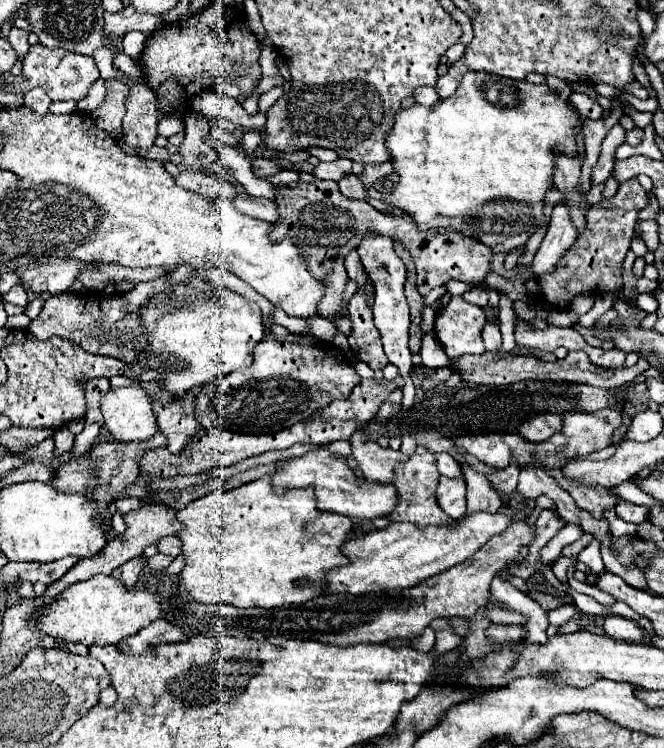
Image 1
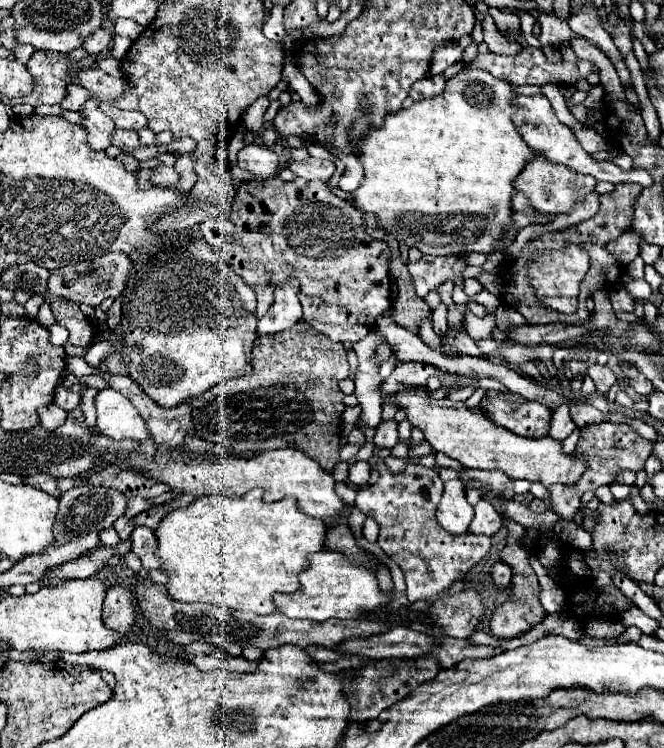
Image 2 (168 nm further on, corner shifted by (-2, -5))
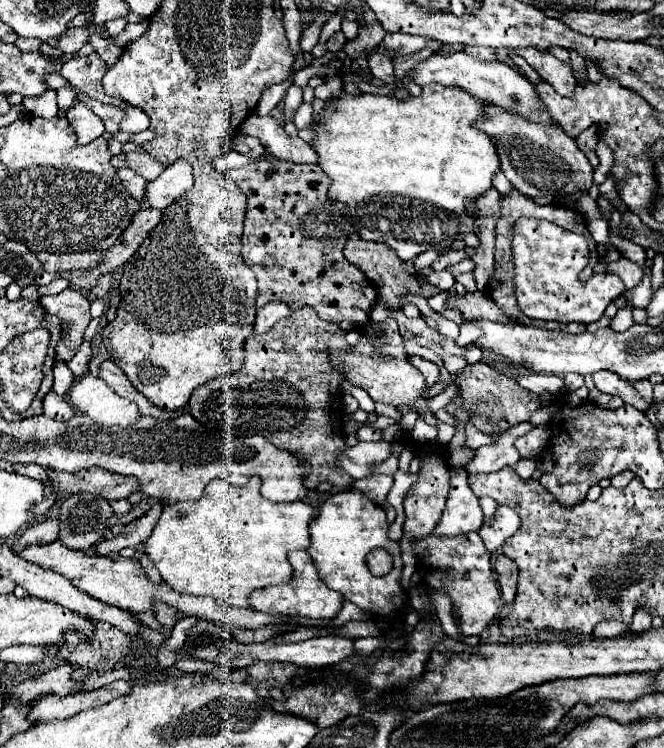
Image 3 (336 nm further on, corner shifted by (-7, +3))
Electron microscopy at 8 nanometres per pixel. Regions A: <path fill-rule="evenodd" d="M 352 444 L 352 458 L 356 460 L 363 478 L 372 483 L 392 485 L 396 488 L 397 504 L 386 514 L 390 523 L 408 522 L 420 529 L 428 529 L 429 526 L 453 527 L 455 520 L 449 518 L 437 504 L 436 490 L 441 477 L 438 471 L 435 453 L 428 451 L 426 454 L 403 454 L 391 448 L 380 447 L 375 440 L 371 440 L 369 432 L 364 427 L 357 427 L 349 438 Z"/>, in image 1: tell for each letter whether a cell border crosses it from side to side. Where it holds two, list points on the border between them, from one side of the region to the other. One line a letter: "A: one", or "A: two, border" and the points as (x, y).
A: one

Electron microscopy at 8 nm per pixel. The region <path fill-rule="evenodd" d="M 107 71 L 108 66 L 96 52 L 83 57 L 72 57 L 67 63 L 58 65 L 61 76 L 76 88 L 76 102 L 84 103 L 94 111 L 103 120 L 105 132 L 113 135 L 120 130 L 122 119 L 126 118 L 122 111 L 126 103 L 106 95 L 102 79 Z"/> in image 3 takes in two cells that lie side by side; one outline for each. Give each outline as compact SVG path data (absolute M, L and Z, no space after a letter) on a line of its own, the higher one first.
M96 52L83 57L72 57L67 63L58 65L58 72L76 90L82 91L96 101L125 108L126 103L124 101L111 98L104 91L102 79L107 71L108 66Z
M76 90L75 100L84 103L91 111L95 112L97 117L103 120L105 132L107 131L107 133L113 135L120 130L120 123L122 123L122 119L126 118L122 108L91 99L91 97L79 90Z

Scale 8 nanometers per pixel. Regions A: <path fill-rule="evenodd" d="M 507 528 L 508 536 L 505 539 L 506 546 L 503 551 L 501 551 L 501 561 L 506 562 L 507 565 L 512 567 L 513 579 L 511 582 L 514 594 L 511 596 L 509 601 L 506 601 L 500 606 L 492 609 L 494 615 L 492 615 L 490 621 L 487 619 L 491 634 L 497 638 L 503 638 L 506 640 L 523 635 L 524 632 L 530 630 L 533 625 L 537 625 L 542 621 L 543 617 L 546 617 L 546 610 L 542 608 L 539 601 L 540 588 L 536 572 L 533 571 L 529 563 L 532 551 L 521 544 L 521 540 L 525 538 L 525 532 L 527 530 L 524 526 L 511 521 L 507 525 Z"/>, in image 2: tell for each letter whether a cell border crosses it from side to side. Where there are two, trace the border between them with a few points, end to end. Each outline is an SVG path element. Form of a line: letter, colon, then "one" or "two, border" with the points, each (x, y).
A: one

